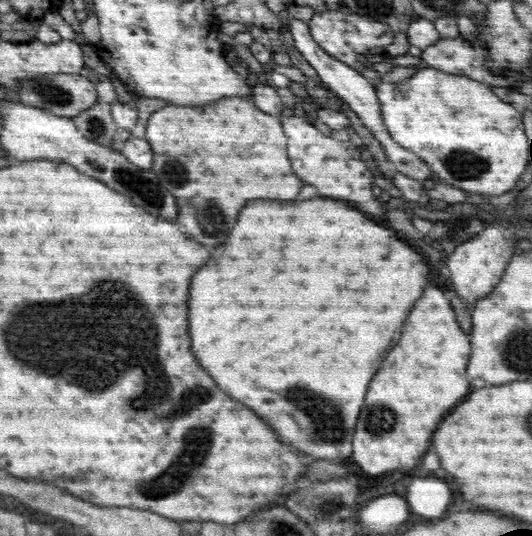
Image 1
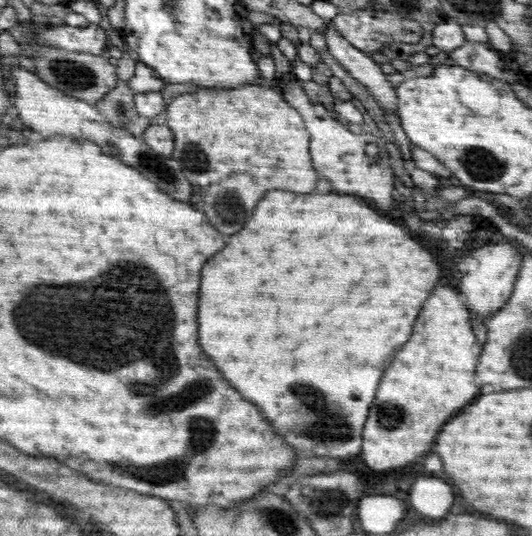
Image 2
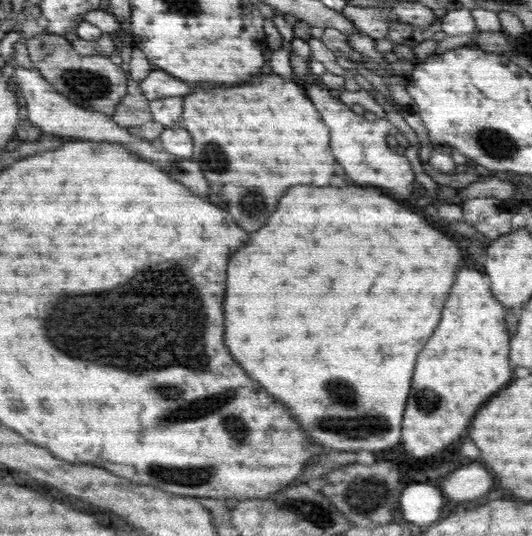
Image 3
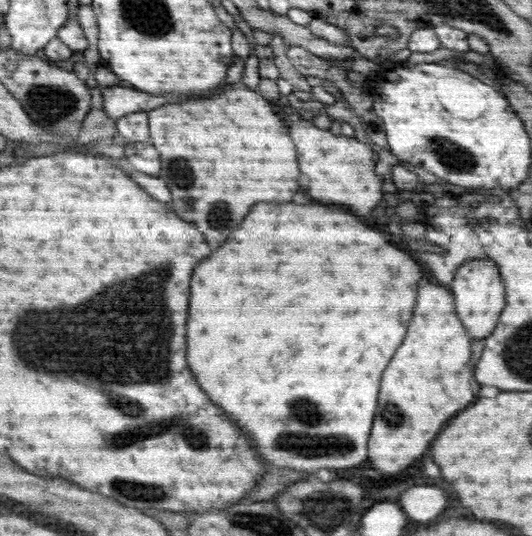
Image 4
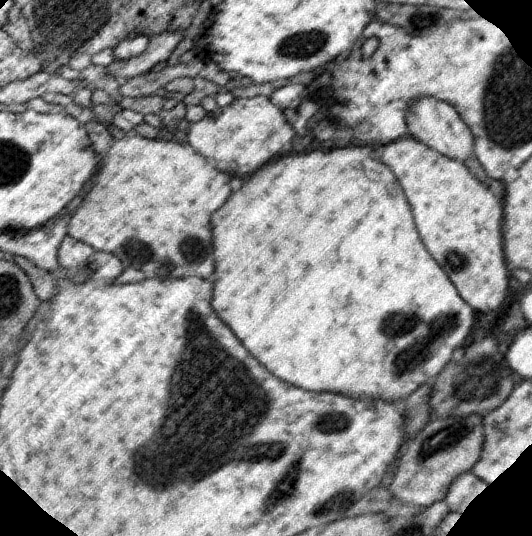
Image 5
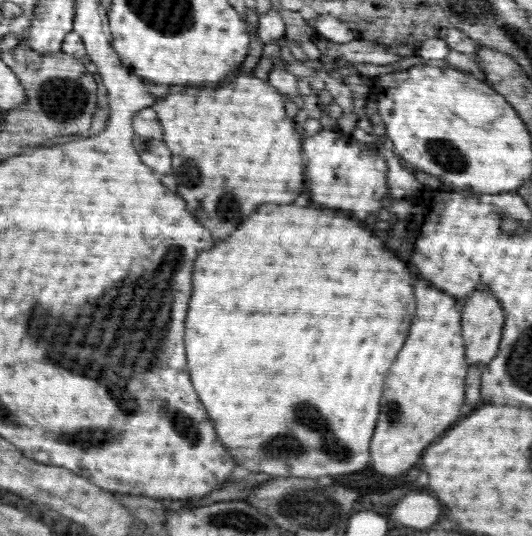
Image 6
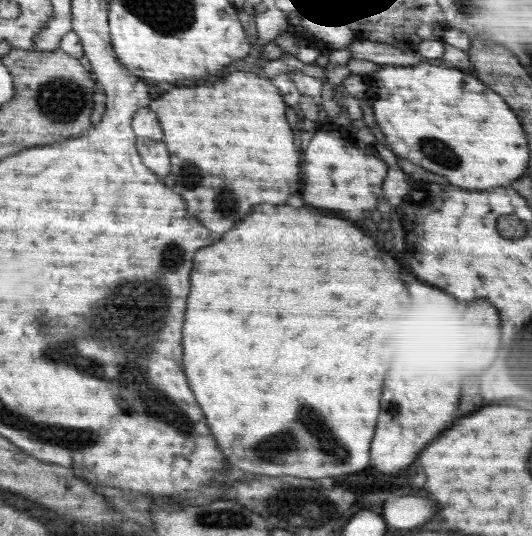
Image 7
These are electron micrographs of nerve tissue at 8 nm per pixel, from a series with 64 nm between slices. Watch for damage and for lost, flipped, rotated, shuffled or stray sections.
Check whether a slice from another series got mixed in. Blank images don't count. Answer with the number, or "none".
none

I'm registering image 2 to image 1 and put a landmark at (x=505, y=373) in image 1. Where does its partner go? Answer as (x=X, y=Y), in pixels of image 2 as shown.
(x=516, y=377)

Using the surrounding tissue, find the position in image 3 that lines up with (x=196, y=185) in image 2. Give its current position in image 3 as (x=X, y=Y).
(x=219, y=186)

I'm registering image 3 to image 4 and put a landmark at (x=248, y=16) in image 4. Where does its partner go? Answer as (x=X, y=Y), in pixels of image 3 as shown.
(x=279, y=0)

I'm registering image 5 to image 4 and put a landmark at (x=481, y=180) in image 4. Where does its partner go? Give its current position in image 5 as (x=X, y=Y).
(x=351, y=37)

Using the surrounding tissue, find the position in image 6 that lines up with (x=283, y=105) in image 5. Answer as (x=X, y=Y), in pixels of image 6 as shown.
(x=396, y=184)

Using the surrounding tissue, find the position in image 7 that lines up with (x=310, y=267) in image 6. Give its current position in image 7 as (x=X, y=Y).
(x=310, y=267)

